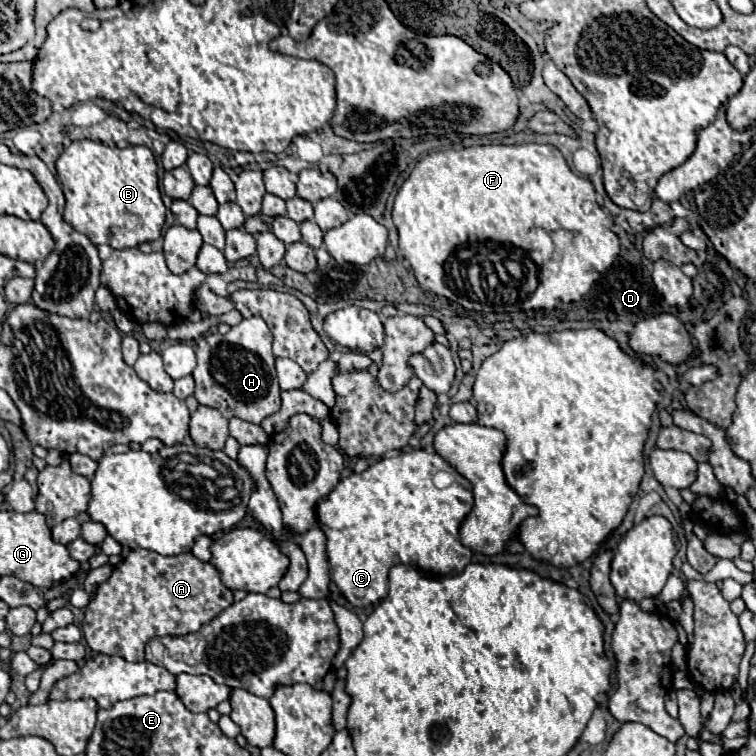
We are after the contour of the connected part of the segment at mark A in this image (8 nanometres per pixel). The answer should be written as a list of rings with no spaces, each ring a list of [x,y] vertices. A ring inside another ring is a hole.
[[[133,549],[93,593],[85,607],[81,631],[95,653],[145,661],[145,643],[149,639],[195,633],[233,601],[233,591],[221,583],[217,567],[199,561],[193,553],[163,557],[149,549]]]

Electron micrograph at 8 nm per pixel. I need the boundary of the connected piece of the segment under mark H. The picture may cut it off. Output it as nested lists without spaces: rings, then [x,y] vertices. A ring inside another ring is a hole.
[[[261,317],[243,319],[231,327],[227,335],[209,333],[197,341],[195,399],[199,405],[217,409],[225,419],[239,417],[249,423],[261,423],[265,417],[281,409],[281,389],[275,373],[275,357],[271,351],[273,333]]]

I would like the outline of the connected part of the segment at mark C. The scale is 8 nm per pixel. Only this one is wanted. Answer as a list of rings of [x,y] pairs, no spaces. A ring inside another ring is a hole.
[[[411,449],[379,459],[363,473],[353,473],[341,479],[337,487],[317,503],[317,519],[327,535],[327,557],[333,581],[347,601],[351,601],[355,607],[365,607],[385,599],[389,591],[389,569],[397,563],[409,563],[423,571],[441,575],[459,575],[473,557],[473,551],[465,547],[459,537],[461,523],[471,513],[471,509],[473,485],[435,451]],[[437,471],[449,471],[455,477],[453,485],[437,489],[433,485],[433,475]]]

